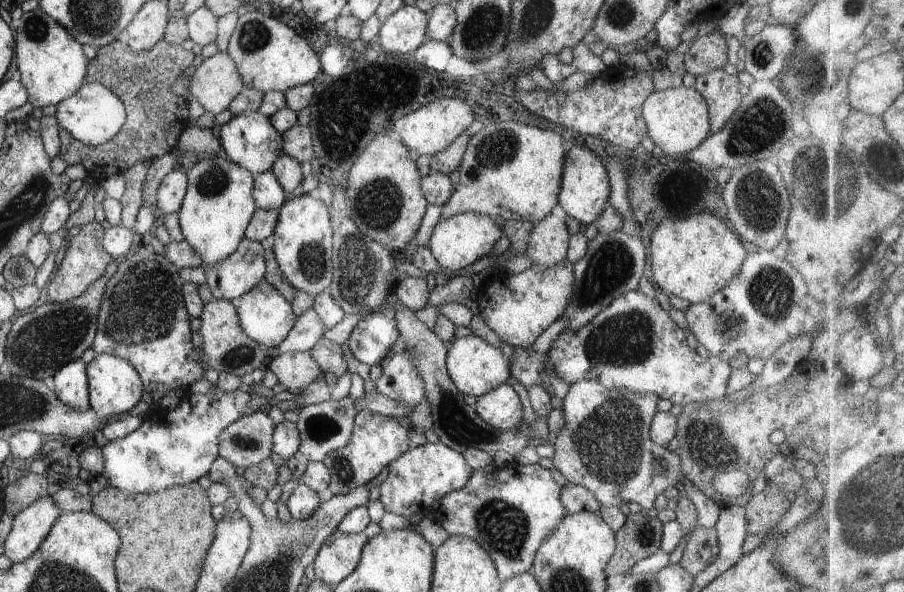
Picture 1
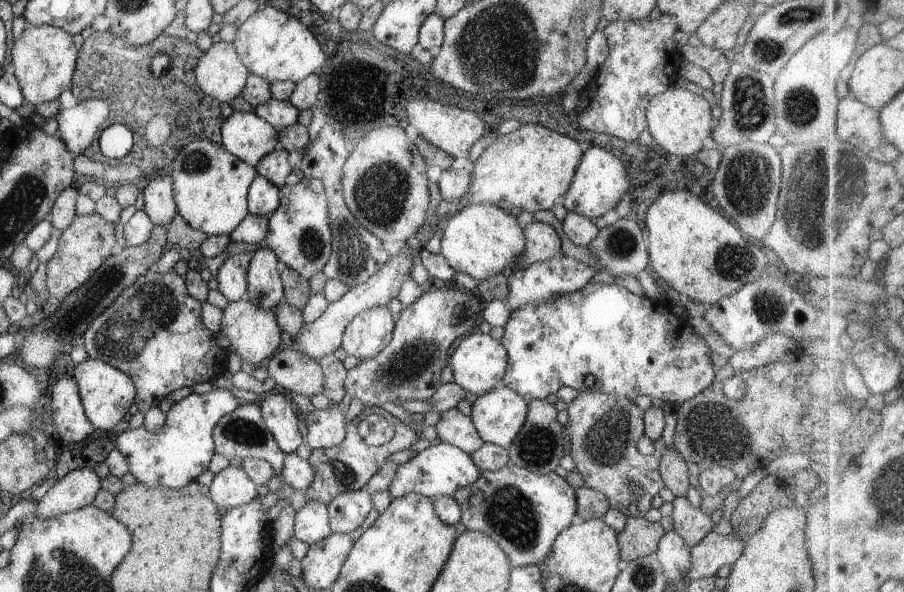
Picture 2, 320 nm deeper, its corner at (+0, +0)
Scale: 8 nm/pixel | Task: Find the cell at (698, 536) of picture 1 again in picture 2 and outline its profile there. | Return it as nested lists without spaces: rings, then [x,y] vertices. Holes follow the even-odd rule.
[[[685,496],[673,500],[673,531],[681,536],[689,547],[698,544],[714,526],[712,517],[693,505]]]

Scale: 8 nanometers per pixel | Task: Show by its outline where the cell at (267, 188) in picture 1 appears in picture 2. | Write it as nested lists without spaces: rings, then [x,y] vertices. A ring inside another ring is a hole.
[[[258,175],[247,192],[249,214],[270,216],[278,208],[279,202],[279,188],[267,178]]]

